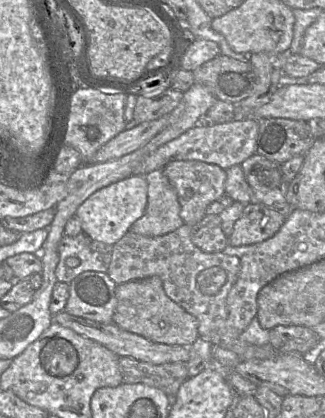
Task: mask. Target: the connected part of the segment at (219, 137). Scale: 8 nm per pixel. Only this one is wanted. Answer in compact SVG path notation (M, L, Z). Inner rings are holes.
M245 118L222 124L199 123L148 155L135 169L135 175L145 176L154 170L163 169L169 162L176 160L202 161L215 164L224 170L241 165L256 153L258 122L255 118Z

